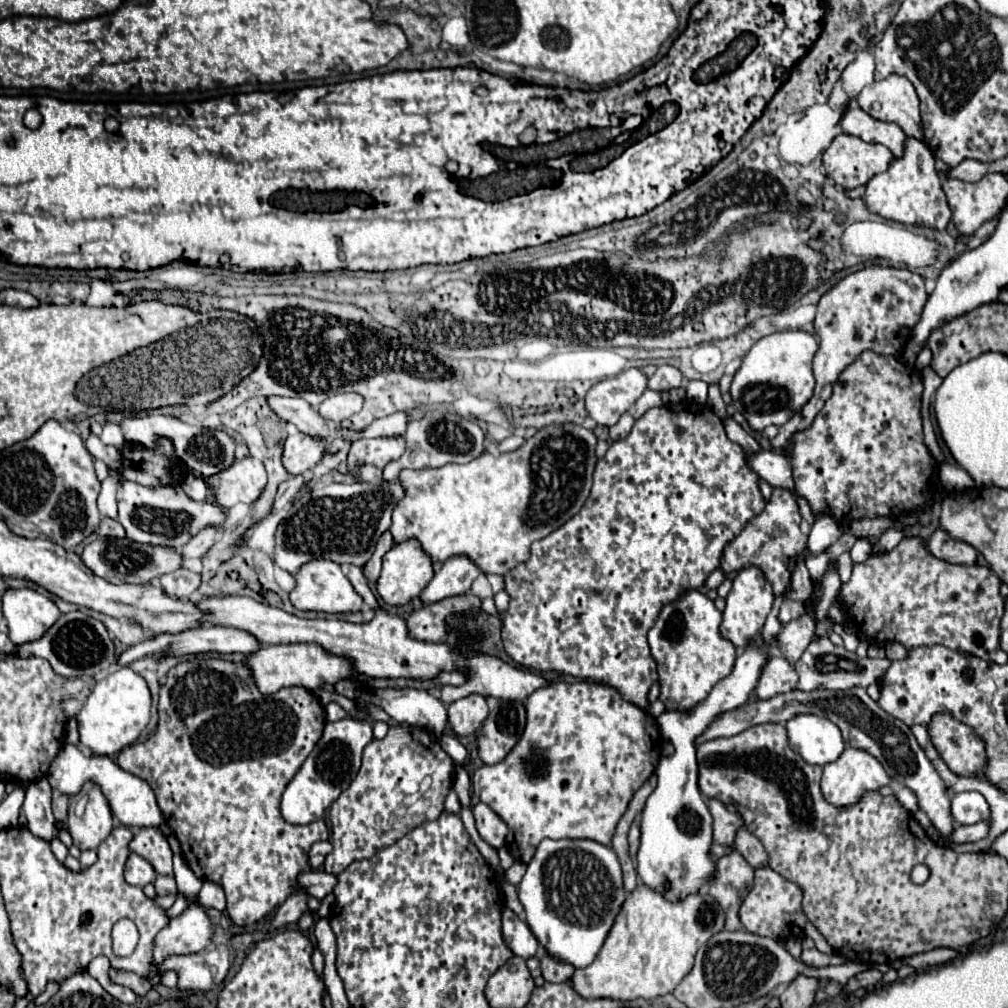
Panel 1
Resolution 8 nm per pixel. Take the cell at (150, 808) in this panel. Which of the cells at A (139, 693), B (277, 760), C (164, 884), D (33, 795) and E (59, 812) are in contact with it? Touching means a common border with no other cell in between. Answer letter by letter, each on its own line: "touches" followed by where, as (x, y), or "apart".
A: touches (104, 755)
B: touches (145, 782)
C: apart
D: touches (49, 783)
E: touches (62, 793)

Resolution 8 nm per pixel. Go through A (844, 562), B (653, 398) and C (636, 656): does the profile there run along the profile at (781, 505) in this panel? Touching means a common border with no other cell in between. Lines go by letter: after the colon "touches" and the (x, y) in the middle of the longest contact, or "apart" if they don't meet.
A: apart
B: apart
C: touches (740, 533)

